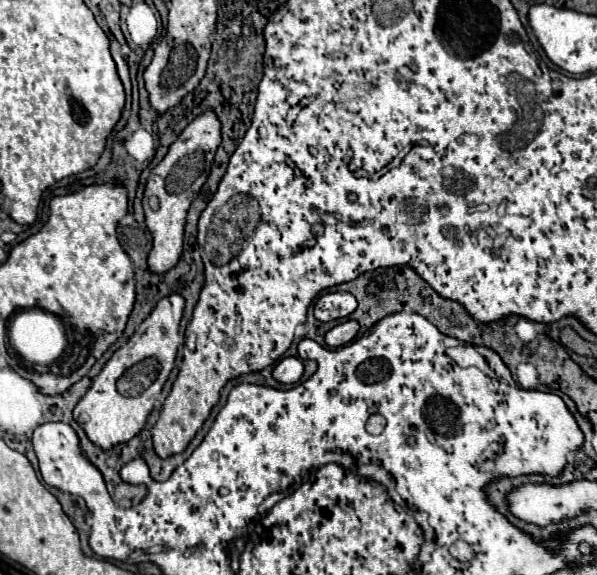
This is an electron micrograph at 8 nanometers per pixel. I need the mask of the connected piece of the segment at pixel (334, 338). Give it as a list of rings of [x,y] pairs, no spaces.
[[[346,320],[338,326],[334,326],[332,330],[328,330],[326,334],[326,346],[328,348],[340,348],[340,346],[346,346],[348,342],[352,342],[358,334],[358,322],[356,320]]]

